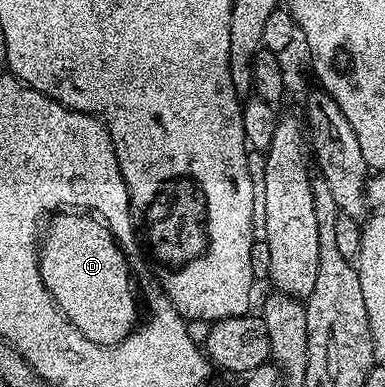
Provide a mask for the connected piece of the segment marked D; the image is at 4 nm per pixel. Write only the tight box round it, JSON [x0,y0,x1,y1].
[37,212,139,346]

